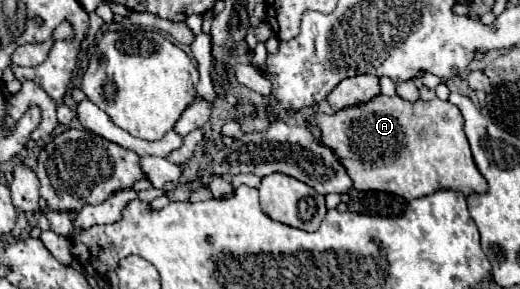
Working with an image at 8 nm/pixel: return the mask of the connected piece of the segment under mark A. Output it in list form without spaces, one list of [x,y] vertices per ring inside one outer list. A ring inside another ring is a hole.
[[[379,94],[369,102],[355,104],[355,106],[337,110],[333,114],[311,114],[307,122],[321,130],[319,142],[335,152],[335,156],[347,170],[357,190],[389,192],[405,198],[407,202],[429,196],[439,190],[455,190],[455,192],[461,192],[463,196],[469,196],[473,192],[477,194],[487,192],[487,180],[481,176],[481,172],[477,172],[477,166],[473,164],[473,156],[469,150],[469,142],[465,140],[463,116],[459,108],[447,100],[433,98],[429,102],[425,100],[409,102],[399,96]],[[389,150],[397,150],[397,154],[389,158]]]

